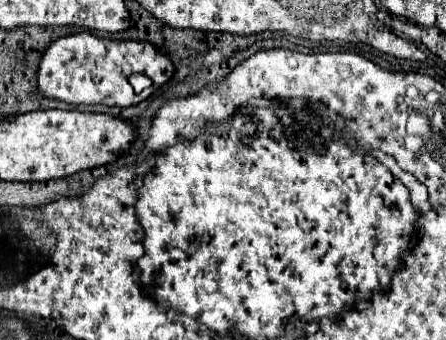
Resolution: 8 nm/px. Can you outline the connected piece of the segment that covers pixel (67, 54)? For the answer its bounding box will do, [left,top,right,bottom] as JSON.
[35,33,173,107]

